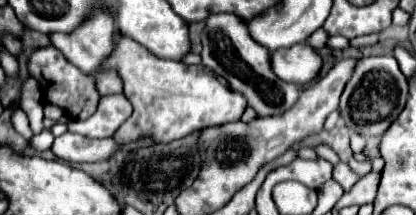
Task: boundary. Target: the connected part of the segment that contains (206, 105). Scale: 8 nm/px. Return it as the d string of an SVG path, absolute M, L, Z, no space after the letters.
M114 32L114 50L102 62L102 70L116 70L124 82L124 94L134 106L132 116L118 128L118 140L136 140L144 134L158 138L158 142L172 142L190 132L240 120L246 100L242 94L230 90L228 82L206 70L206 66L188 66L176 60L162 60L150 54L132 38Z

